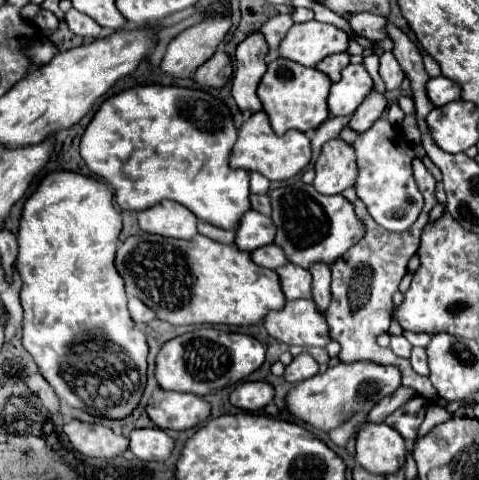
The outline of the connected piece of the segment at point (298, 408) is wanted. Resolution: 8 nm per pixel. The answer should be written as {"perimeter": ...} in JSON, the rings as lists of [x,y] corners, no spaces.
{"perimeter":[[[353,361],[353,363],[339,363],[335,367],[329,367],[325,373],[317,373],[301,383],[297,383],[289,395],[287,395],[287,407],[293,415],[301,417],[303,421],[311,423],[315,429],[321,429],[321,431],[329,431],[333,427],[337,427],[343,417],[345,417],[345,407],[349,405],[349,413],[355,413],[355,411],[369,411],[379,399],[391,395],[397,387],[401,385],[401,369],[399,367],[393,367],[393,365],[379,365],[379,363],[373,363],[373,361]]]}

